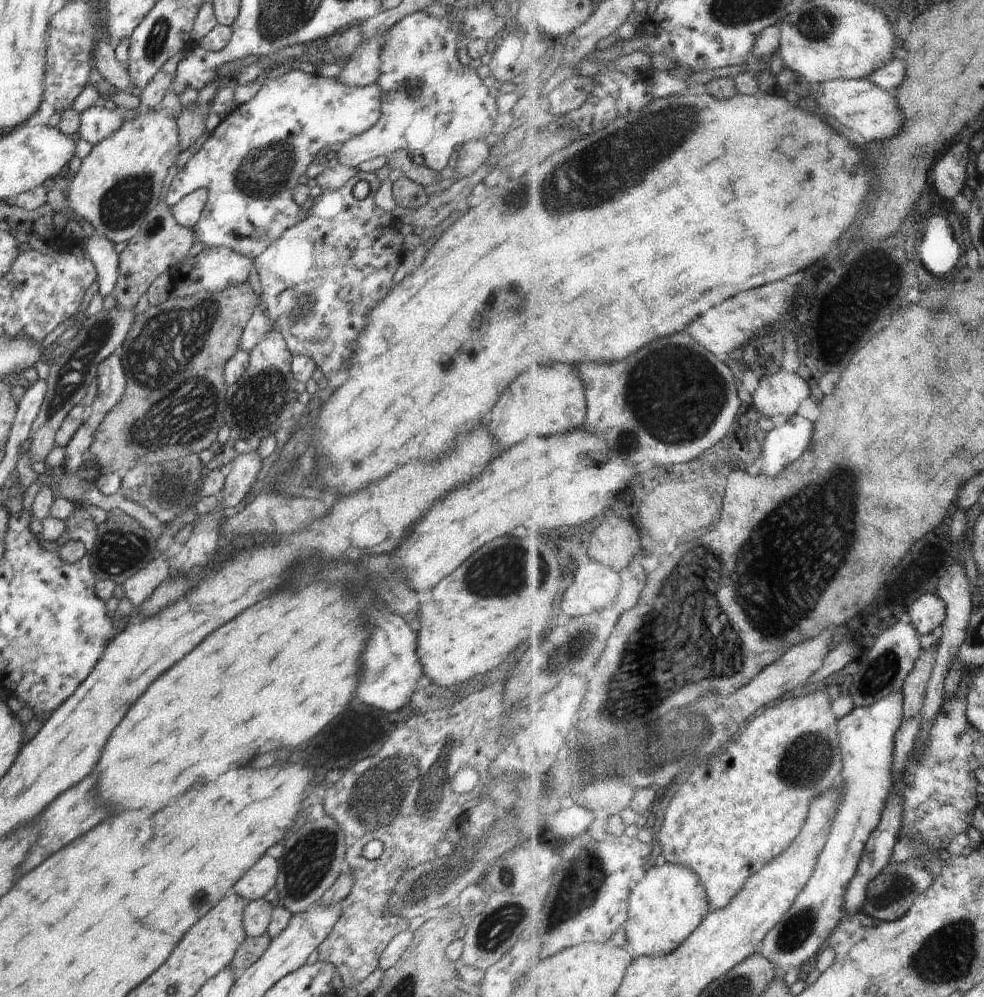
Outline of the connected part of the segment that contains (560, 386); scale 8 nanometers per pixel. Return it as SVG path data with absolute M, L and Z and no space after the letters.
M542 364L542 368L526 368L500 396L490 414L488 432L498 440L498 444L512 446L524 442L526 438L544 438L584 428L588 416L586 386L578 370L570 364Z

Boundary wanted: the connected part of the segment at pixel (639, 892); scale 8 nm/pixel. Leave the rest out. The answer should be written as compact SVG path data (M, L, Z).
M670 862L662 866L654 865L647 872L645 879L633 888L630 898L630 916L624 928L627 930L627 938L630 938L630 944L634 946L632 952L636 952L635 955L640 957L660 958L672 955L701 928L711 912L706 886L702 884L702 878L692 872L690 867Z

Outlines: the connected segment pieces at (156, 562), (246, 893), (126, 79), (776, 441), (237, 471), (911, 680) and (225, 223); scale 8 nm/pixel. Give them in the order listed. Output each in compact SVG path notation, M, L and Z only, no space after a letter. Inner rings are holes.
M162 553L158 558L151 560L146 568L141 568L134 576L122 584L124 594L134 607L141 604L154 592L154 589L170 578L168 558Z
M264 854L252 868L236 881L232 891L248 902L264 899L266 893L275 886L275 880L279 871L275 858Z
M108 40L97 42L92 52L93 67L97 69L102 79L114 86L117 91L130 93L132 82L125 65L116 60L114 46Z
M800 415L781 420L778 426L767 434L762 446L762 473L778 476L786 467L802 458L811 447L815 423Z
M257 450L245 455L238 455L231 463L232 469L225 476L225 485L219 495L219 505L228 511L229 508L239 505L248 494L256 475L262 466L262 459L258 457Z
M938 646L924 650L921 658L918 659L917 667L905 682L905 715L908 719L922 714L928 694L928 684L933 677L938 655Z
M289 70L283 76L278 78L268 78L262 84L262 88L258 90L258 94L250 100L247 104L237 105L237 108L233 110L229 115L224 118L216 126L216 129L213 130L208 136L208 140L204 142L202 149L192 156L183 169L180 169L178 174L174 176L172 182L170 182L170 188L166 193L166 198L164 198L164 203L171 207L172 205L178 204L183 197L186 197L188 194L195 192L196 189L206 188L208 192L208 200L206 206L202 210L200 219L193 229L195 243L202 243L205 248L228 248L250 258L252 260L256 259L264 250L268 249L268 246L282 236L282 232L292 228L294 224L298 224L300 220L307 218L307 211L300 208L296 205L296 202L292 200L292 190L298 186L298 178L302 174L306 173L310 163L319 155L324 148L329 148L333 144L343 144L364 132L367 132L370 128L373 128L380 119L381 116L381 102L382 99L382 90L377 87L377 84L370 84L369 86L348 88L348 86L342 86L338 82L338 77L335 78L324 78L319 74L306 74L302 70Z

